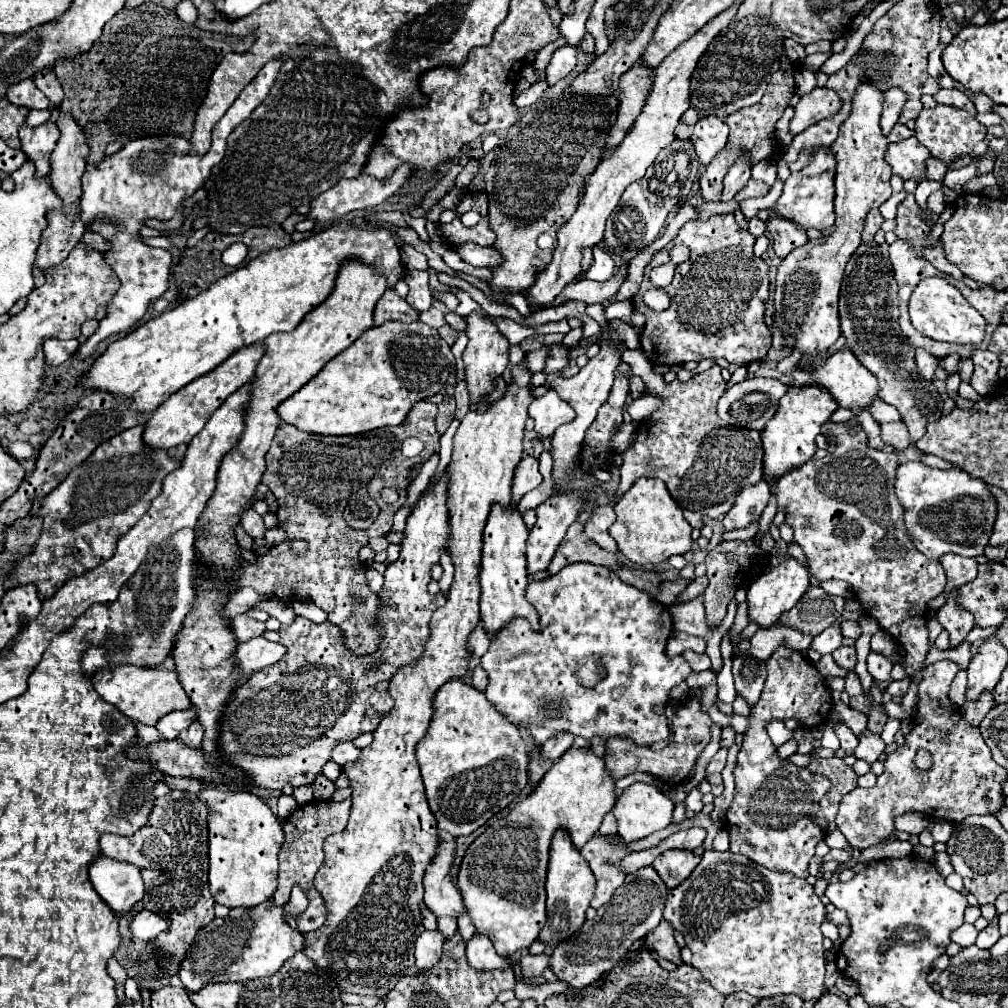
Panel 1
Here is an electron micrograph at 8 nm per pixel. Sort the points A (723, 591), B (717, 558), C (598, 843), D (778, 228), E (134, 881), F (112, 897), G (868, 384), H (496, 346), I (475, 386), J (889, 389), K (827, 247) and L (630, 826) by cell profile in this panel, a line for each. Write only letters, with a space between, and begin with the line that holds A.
A B
C
D
E F
G
H I
J
K
L

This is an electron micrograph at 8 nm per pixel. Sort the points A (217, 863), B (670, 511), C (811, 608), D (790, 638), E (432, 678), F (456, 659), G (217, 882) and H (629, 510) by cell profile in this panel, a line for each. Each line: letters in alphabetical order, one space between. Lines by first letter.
A G
B H
C
D
E F

